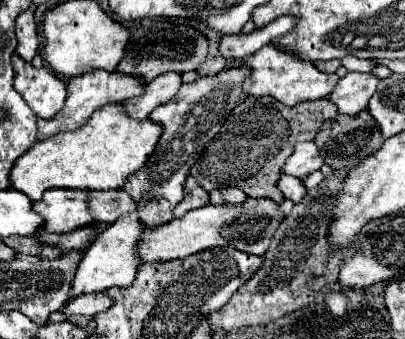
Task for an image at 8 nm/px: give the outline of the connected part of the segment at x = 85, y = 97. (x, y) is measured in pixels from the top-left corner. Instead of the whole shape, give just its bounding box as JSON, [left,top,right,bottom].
[38,69,146,139]

